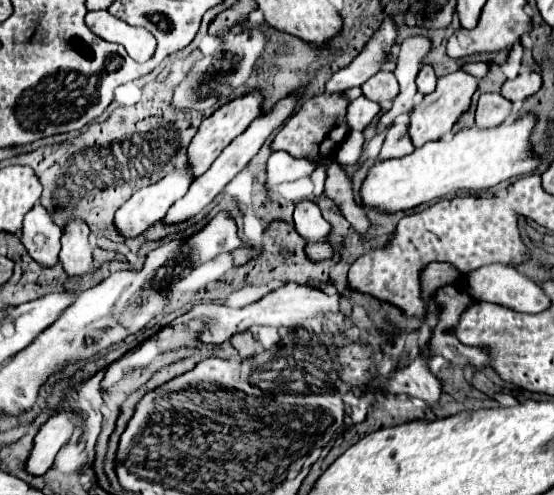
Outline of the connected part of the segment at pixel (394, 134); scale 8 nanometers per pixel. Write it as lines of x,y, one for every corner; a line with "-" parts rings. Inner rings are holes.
401,115
395,119
393,127
387,131
387,139
381,147
381,153
379,153
379,161
385,161
385,159
391,159
391,157
405,157
407,153
413,153
415,147
411,143
411,137
409,137
409,117
407,115

